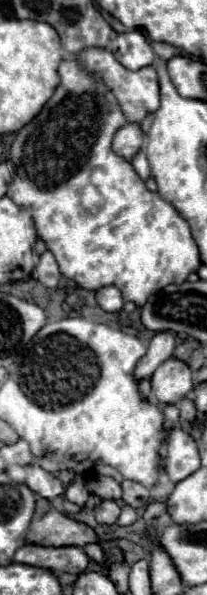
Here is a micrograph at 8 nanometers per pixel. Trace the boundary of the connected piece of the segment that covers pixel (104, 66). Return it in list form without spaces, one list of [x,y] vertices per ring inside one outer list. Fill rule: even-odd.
[[[86,49],[80,55],[76,55],[76,59],[90,71],[96,73],[98,77],[104,77],[104,83],[114,91],[126,119],[130,123],[140,123],[148,113],[156,111],[160,107],[160,95],[158,95],[158,75],[154,71],[154,67],[142,67],[138,71],[128,71],[124,65],[120,65],[116,61],[116,57],[112,57],[112,53],[108,49]]]

